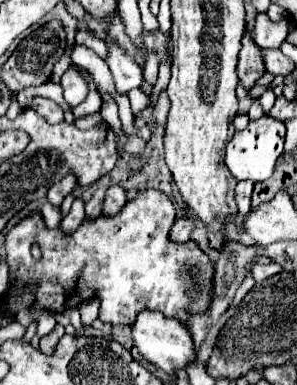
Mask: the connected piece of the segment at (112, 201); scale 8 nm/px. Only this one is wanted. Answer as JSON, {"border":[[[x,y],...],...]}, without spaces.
{"border":[[[106,196],[102,204],[102,216],[116,216],[118,208],[126,202],[126,196]]]}

